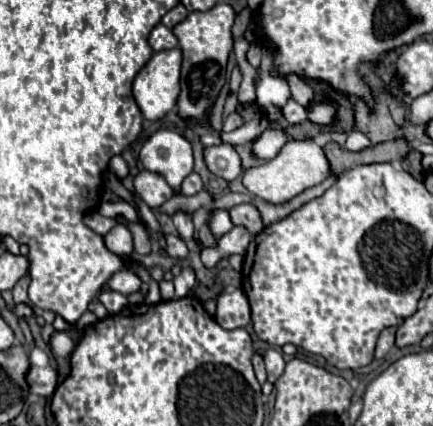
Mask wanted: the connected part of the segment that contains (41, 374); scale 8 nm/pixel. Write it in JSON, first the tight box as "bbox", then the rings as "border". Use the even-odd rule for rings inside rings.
{"bbox":[27,367,57,397],"border":[[[31,367],[27,373],[31,393],[51,397],[57,387],[57,371],[53,367]]]}

